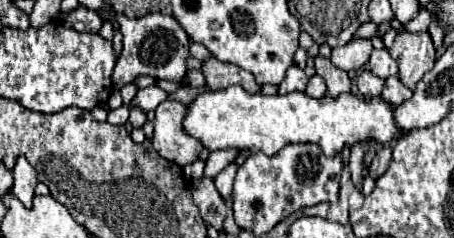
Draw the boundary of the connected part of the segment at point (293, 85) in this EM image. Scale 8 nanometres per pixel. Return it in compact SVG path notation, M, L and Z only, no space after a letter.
M291 66L283 78L283 82L279 84L279 92L277 94L291 94L291 92L305 92L305 86L307 86L309 78L307 74L299 68L299 66Z

